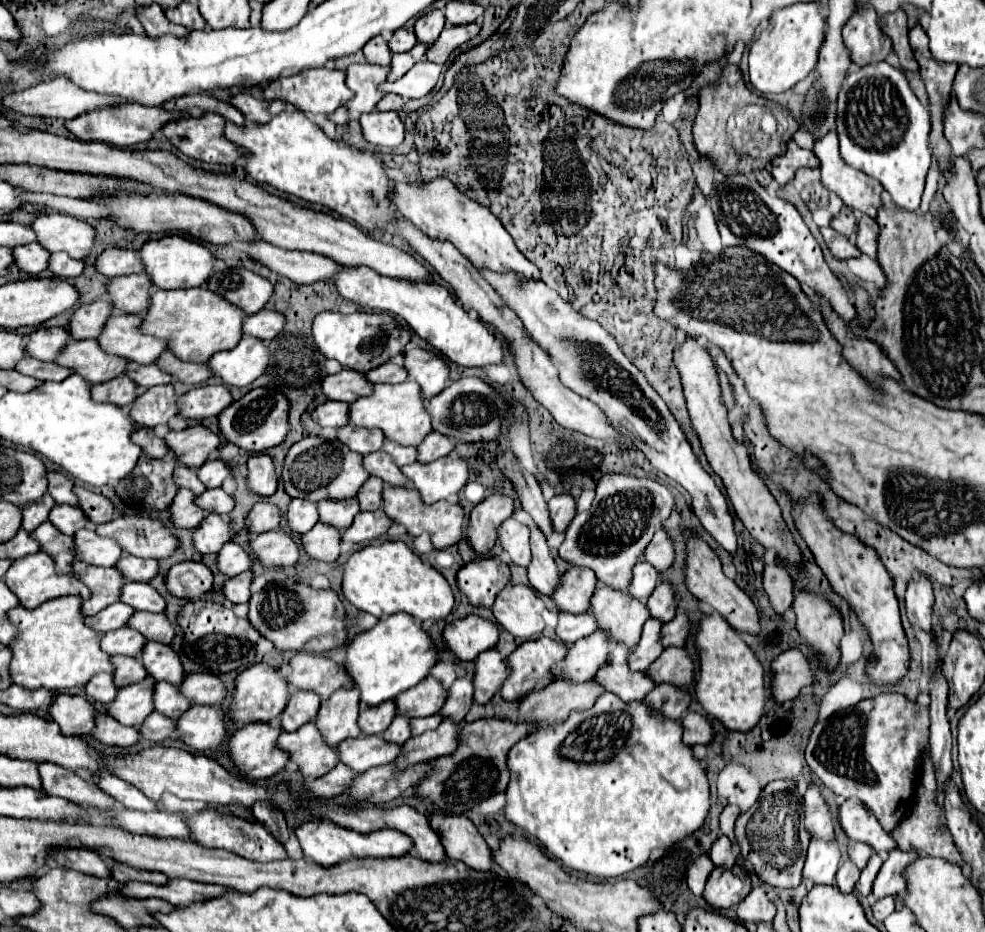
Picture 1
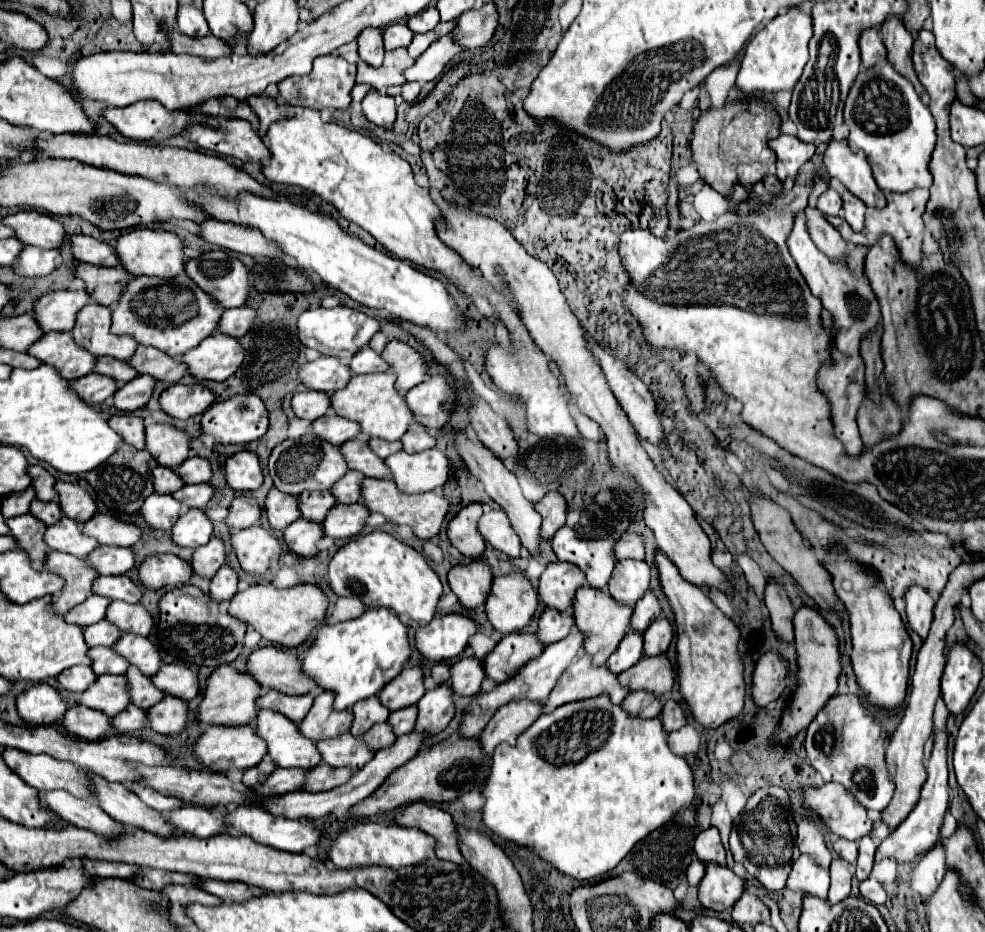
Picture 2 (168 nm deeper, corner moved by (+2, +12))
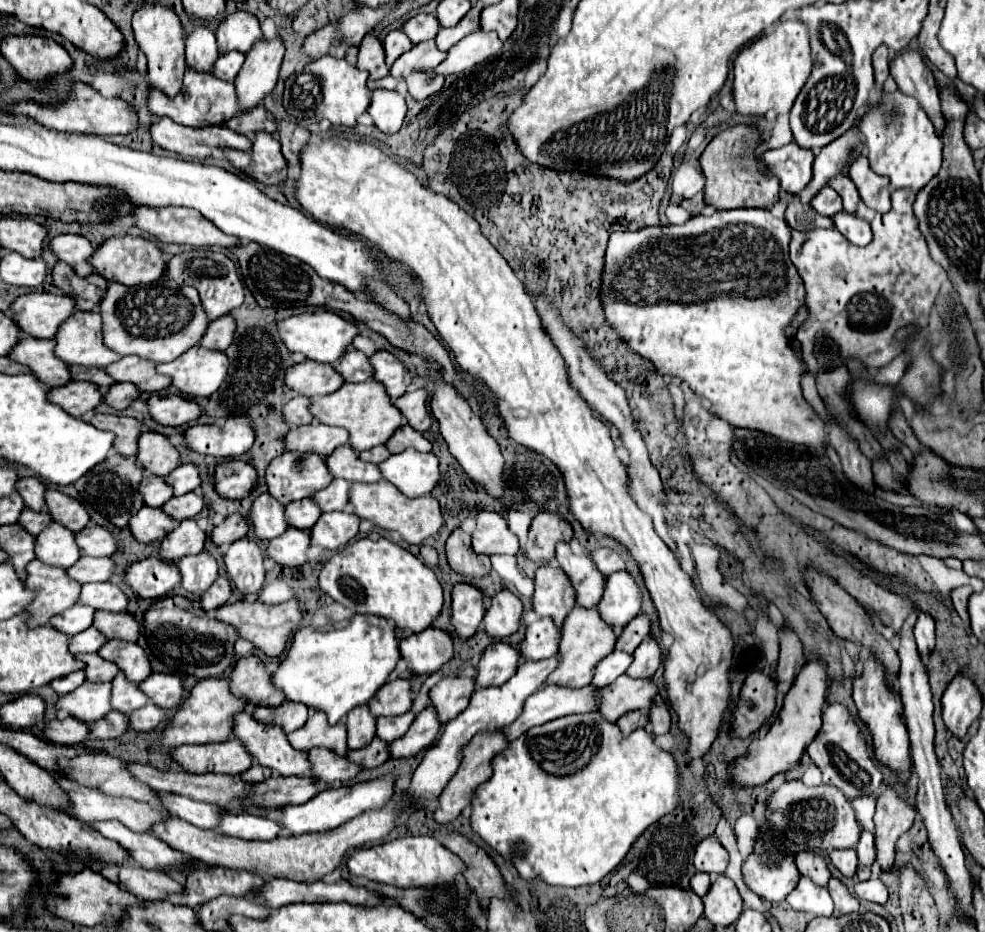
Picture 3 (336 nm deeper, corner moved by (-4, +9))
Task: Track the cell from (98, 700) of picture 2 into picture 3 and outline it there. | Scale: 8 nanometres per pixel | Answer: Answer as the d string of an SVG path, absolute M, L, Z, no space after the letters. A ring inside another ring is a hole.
M83 683L75 691L59 697L55 707L79 721L91 723L111 711L109 691L111 683Z

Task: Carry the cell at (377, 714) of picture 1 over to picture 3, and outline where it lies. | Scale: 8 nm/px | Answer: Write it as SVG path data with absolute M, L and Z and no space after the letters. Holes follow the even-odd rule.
M367 705L355 707L347 713L345 719L347 725L347 747L349 749L361 749L375 737L375 717L371 711L367 711Z

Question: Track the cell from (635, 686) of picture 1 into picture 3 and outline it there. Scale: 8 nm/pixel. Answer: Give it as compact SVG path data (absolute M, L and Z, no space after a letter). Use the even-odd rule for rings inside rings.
M587 685L583 689L569 689L569 687L541 687L531 695L521 715L507 727L503 727L503 735L507 741L517 739L525 731L529 731L535 725L543 725L547 721L573 715L573 713L587 713L597 709L597 699L593 697L597 689L593 685Z

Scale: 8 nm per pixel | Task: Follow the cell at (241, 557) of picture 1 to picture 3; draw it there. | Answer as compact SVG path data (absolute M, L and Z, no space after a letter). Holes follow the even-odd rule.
M207 551L177 559L175 567L181 573L181 589L193 595L201 595L203 591L207 591L207 587L211 587L211 583L217 579L219 571L215 557Z

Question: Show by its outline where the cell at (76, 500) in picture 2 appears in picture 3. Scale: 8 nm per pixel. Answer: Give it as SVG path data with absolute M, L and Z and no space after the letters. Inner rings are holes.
M57 489L45 491L45 503L47 503L47 511L49 511L51 519L55 523L67 527L73 533L81 531L89 523L89 515L87 515L85 507L79 501L71 499L69 495L65 495Z

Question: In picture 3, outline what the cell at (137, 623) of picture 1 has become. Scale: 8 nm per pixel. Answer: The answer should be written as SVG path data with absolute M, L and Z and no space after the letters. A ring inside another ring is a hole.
M95 611L93 627L97 627L107 639L137 641L137 637L139 637L139 623L129 613Z

